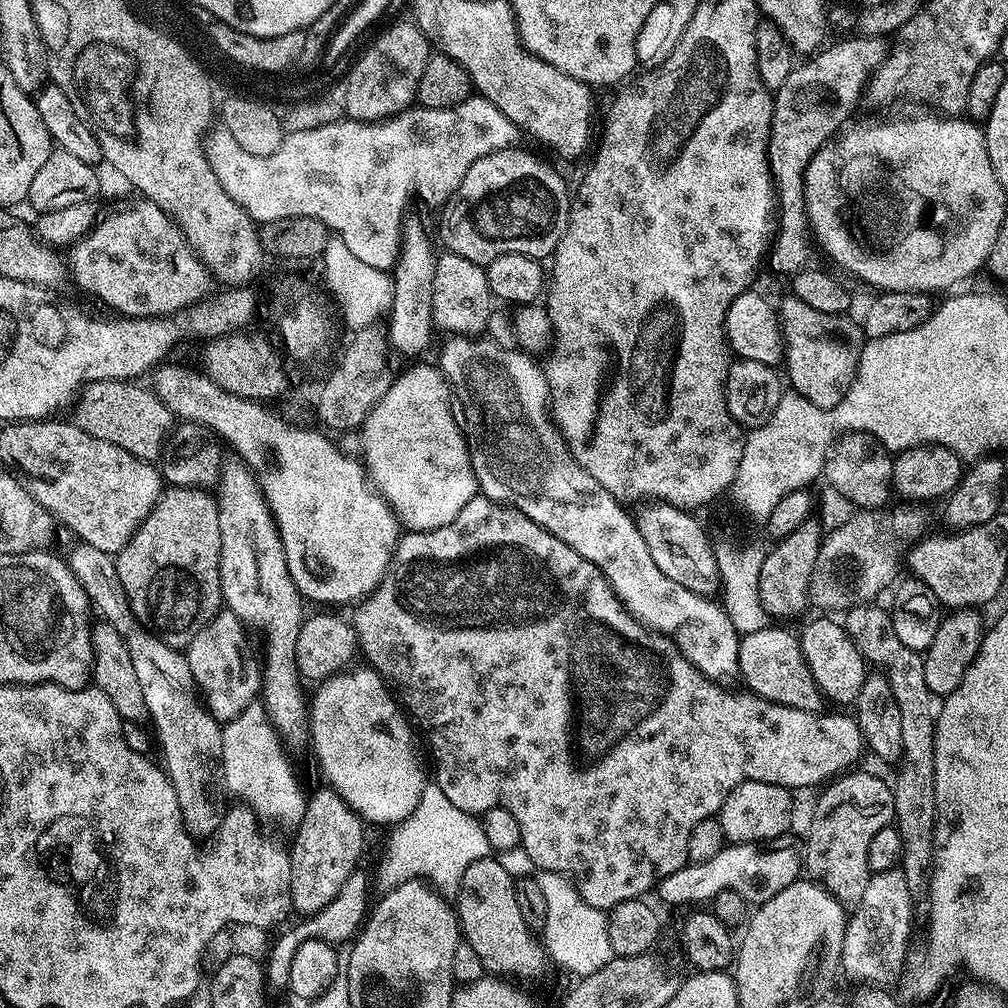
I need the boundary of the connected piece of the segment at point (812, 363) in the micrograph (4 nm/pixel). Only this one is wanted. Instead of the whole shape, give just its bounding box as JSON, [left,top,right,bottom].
[778,298,866,408]

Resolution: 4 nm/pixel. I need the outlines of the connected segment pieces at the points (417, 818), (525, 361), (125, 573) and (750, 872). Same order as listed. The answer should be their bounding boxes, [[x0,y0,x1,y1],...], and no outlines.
[[376,782,490,898],[438,336,741,682],[115,487,222,650],[654,834,802,906]]

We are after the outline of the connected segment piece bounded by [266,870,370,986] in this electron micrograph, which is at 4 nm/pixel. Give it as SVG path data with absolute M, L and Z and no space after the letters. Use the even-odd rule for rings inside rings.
M357 870L346 878L342 890L321 912L315 913L311 918L304 918L301 924L296 924L293 928L288 928L281 934L280 938L273 944L272 953L266 959L266 976L280 986L287 985L288 975L292 969L292 959L294 950L298 946L307 944L309 940L326 940L337 942L336 940L351 941L359 933L366 917L370 912L370 900L368 904L368 880L362 874L363 871Z

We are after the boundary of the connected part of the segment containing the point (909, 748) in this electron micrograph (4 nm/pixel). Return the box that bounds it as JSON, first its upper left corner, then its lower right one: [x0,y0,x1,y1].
[843,606,938,894]

